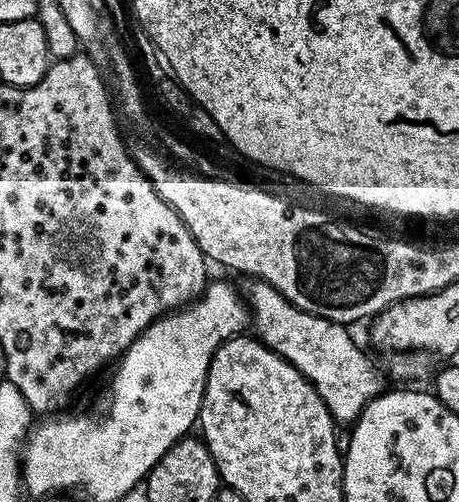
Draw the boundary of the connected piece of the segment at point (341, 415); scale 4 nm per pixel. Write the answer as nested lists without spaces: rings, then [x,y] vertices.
[[[258,279],[251,285],[254,286],[250,289],[250,297],[248,293],[248,308],[257,340],[292,363],[296,371],[313,383],[339,426],[357,421],[366,404],[383,392],[384,385],[377,367],[366,358],[364,350],[358,349],[351,330],[341,321],[329,321],[297,309],[267,281]]]

